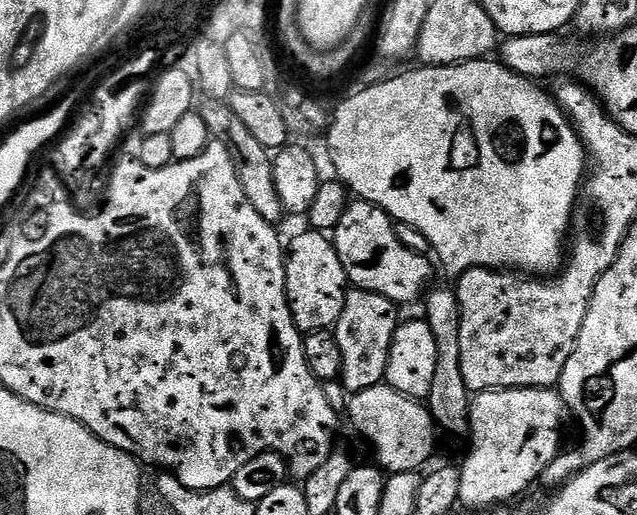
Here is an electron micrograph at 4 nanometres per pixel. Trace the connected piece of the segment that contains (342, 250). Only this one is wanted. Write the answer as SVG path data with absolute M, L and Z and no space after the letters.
M362 200L352 201L345 216L341 216L341 224L333 231L333 241L348 283L354 289L380 294L396 304L424 297L431 278L432 259L413 252L401 241L396 223L380 206Z

